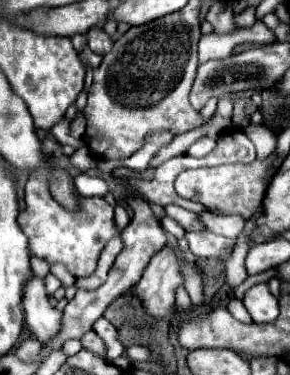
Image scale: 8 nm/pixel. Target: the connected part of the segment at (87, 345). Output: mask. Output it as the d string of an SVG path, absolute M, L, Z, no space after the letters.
M88 331L88 333L82 337L82 345L84 345L84 349L90 349L94 355L106 359L106 345L104 345L104 341L102 341L94 331Z

